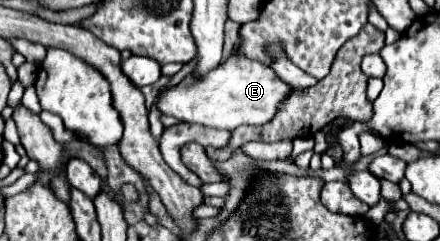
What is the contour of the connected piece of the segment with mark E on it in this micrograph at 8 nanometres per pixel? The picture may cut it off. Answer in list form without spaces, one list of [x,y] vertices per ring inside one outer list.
[[[240,53],[232,55],[226,63],[220,63],[206,75],[188,75],[178,85],[162,91],[156,107],[162,115],[172,115],[178,121],[232,131],[240,125],[262,125],[270,121],[278,109],[278,103],[290,91],[292,87],[286,85],[268,65]]]

